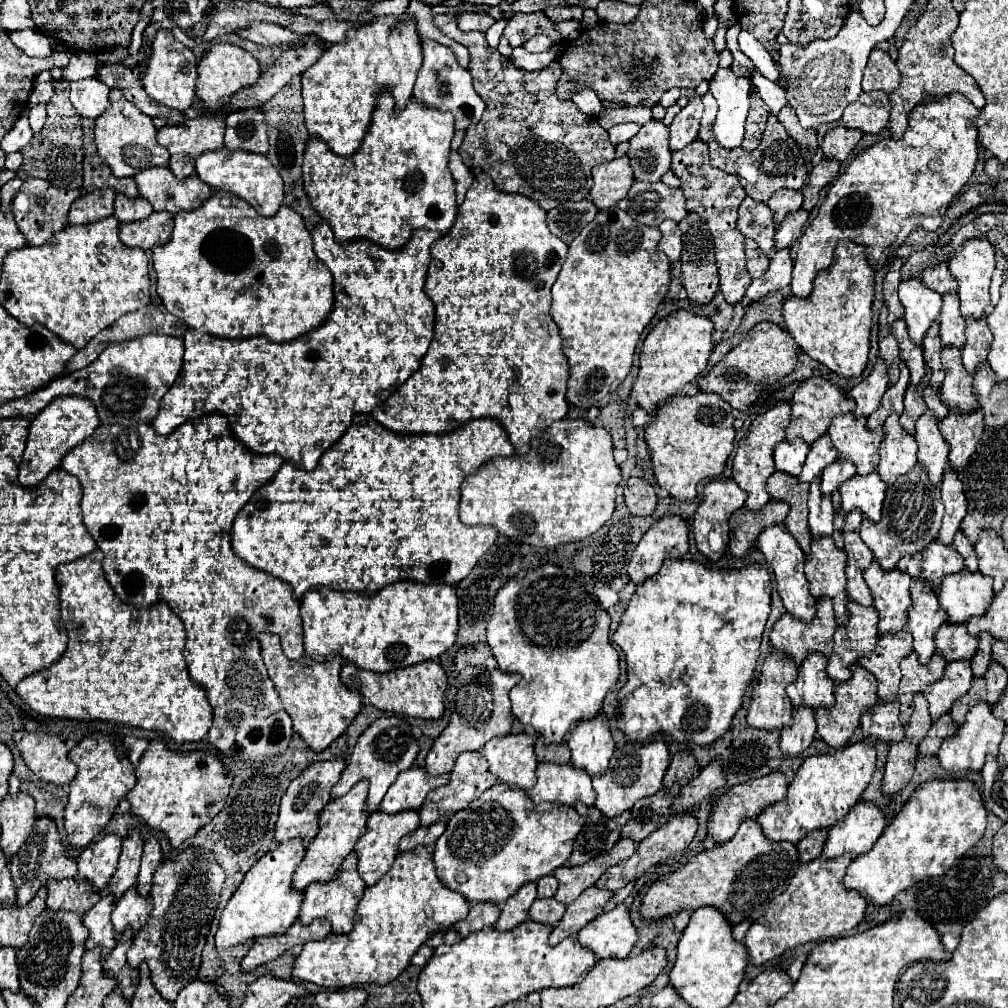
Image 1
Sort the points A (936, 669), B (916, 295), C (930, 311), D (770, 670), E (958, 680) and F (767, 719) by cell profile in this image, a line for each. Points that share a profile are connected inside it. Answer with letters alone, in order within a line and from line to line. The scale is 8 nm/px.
A
B C
D F
E

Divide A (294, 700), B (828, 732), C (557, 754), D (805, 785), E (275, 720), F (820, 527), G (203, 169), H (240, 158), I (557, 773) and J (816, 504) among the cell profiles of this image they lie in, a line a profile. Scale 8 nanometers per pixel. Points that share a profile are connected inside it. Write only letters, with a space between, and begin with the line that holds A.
A
B
C
D
E
F J
G H
I

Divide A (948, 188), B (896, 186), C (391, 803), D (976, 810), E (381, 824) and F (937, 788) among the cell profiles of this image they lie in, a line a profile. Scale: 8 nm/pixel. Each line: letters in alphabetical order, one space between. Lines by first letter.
A B
C
D F
E

